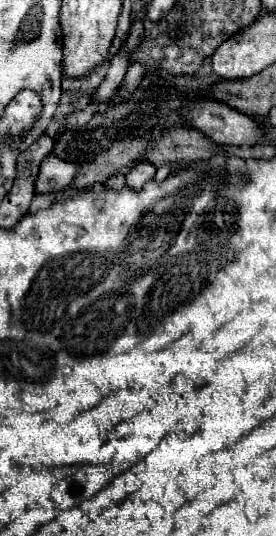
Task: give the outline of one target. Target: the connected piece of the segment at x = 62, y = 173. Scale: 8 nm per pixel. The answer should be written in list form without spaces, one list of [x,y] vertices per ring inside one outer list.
[[[48,155],[44,159],[44,163],[40,165],[40,173],[38,173],[38,179],[36,179],[36,191],[38,193],[52,193],[52,191],[60,191],[64,189],[68,183],[72,183],[74,179],[74,171],[76,167],[64,163],[64,161],[58,161],[56,167],[48,167],[54,157]]]

